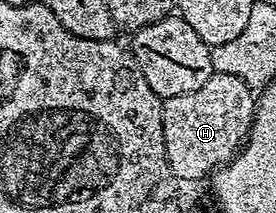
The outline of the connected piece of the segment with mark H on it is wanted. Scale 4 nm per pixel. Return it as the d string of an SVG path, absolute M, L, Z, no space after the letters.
M212 73L201 88L193 92L185 92L181 96L166 99L163 104L163 135L165 136L165 152L169 160L169 168L173 168L176 179L180 183L195 182L198 178L206 179L220 166L231 161L244 145L247 132L251 128L251 117L255 114L256 95L252 87L247 86L237 76Z

